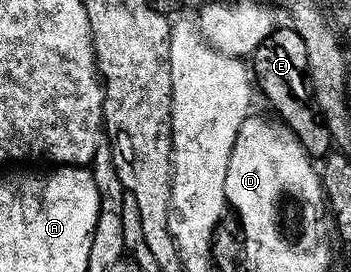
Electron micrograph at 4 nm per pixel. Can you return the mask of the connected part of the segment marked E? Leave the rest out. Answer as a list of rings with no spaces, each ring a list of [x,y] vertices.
[[[279,25],[258,45],[252,55],[252,78],[262,89],[266,102],[277,117],[294,133],[311,159],[321,160],[331,153],[332,141],[325,120],[315,107],[307,78],[308,53],[304,42],[291,25]]]

